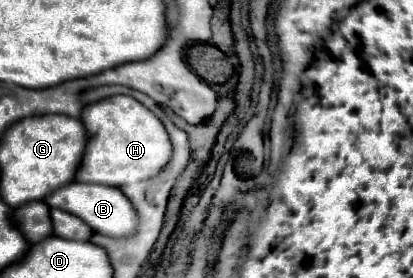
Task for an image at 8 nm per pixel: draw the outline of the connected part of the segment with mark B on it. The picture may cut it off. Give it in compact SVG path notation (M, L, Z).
M70 182L66 188L62 188L62 190L58 188L58 192L54 192L54 196L46 198L44 202L50 208L60 208L60 210L66 210L66 212L82 218L94 232L100 232L110 238L130 236L138 226L138 214L134 210L134 206L118 188L110 188L110 186L102 186L102 184Z

